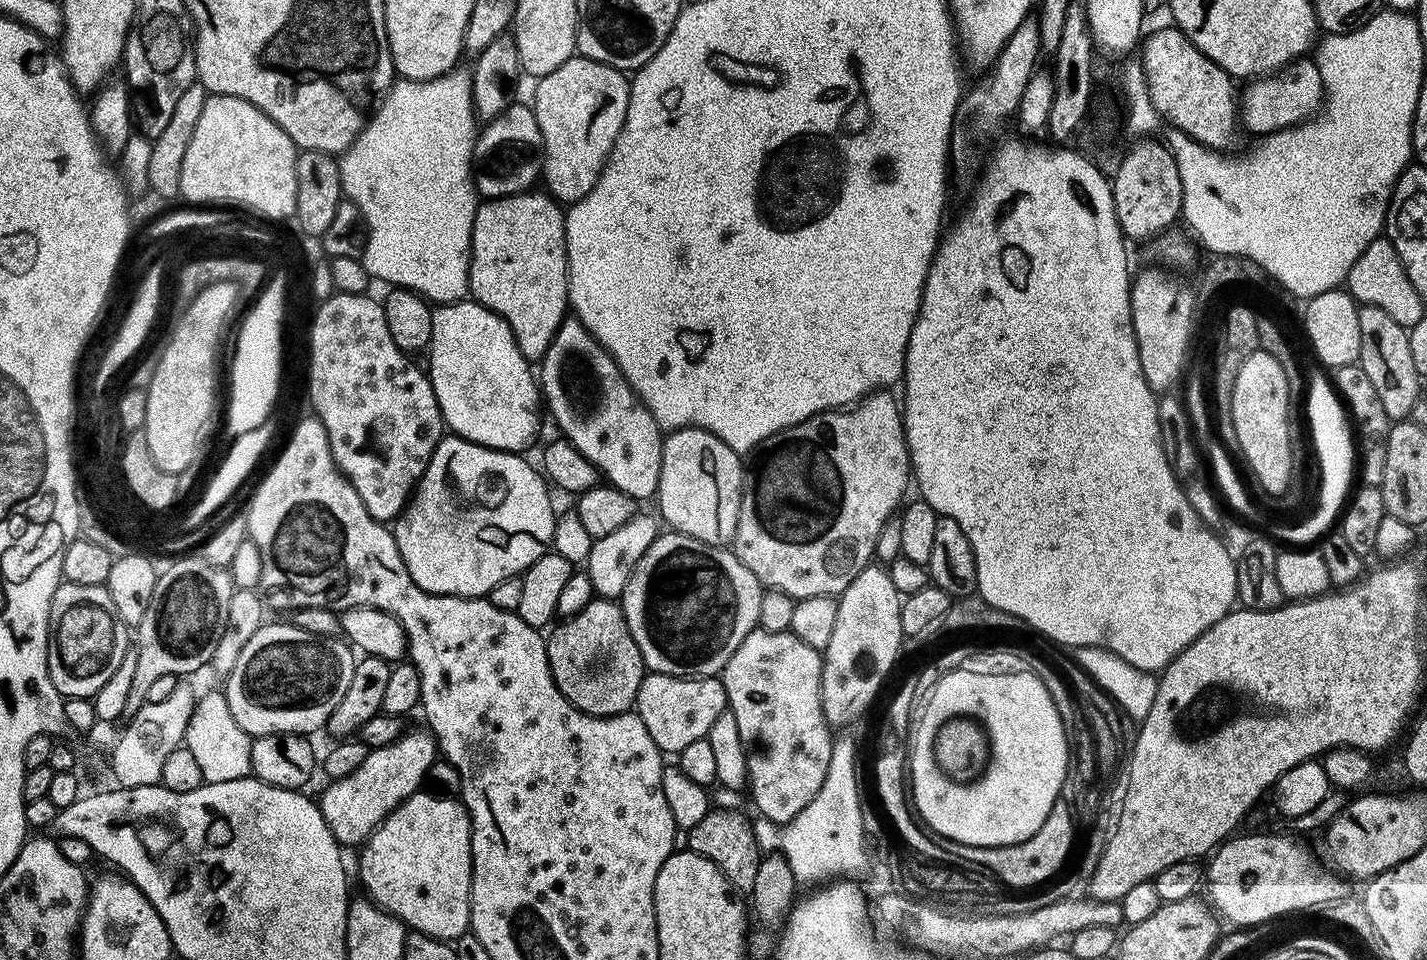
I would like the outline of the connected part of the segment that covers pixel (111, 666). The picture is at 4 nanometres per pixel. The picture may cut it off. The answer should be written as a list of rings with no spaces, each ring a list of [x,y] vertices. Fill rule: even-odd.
[[[61,582],[50,602],[48,619],[48,677],[65,698],[87,700],[110,682],[114,670],[130,651],[130,628],[116,617],[107,587]]]

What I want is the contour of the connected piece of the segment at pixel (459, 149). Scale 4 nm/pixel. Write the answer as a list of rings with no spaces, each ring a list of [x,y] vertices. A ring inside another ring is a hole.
[[[460,71],[433,80],[397,79],[375,105],[359,138],[339,157],[345,197],[359,206],[368,224],[368,245],[362,259],[369,277],[385,280],[388,286],[409,288],[436,306],[469,295],[468,261],[472,259],[472,227],[478,207],[474,179],[478,117],[472,102],[472,76]]]

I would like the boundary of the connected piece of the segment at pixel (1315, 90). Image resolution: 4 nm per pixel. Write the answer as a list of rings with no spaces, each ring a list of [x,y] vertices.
[[[1312,58],[1294,60],[1279,74],[1261,76],[1245,84],[1248,85],[1242,88],[1238,120],[1243,129],[1245,126],[1248,131],[1257,132],[1255,135],[1260,138],[1311,120],[1320,111],[1326,95],[1322,74]]]

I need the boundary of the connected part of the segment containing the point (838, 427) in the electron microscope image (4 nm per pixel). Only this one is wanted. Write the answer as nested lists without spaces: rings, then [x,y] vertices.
[[[877,390],[869,392],[862,400],[847,408],[838,408],[831,412],[820,412],[817,416],[806,418],[801,424],[784,428],[778,434],[766,438],[751,453],[744,469],[744,492],[740,495],[740,513],[738,514],[738,530],[731,547],[737,558],[760,580],[765,589],[773,588],[779,592],[790,594],[795,601],[814,598],[815,596],[839,597],[840,593],[850,586],[856,575],[866,566],[871,565],[876,550],[876,539],[882,534],[882,526],[897,515],[904,491],[910,488],[912,476],[912,460],[908,457],[908,443],[904,433],[904,413],[899,399],[891,396],[891,391]]]

